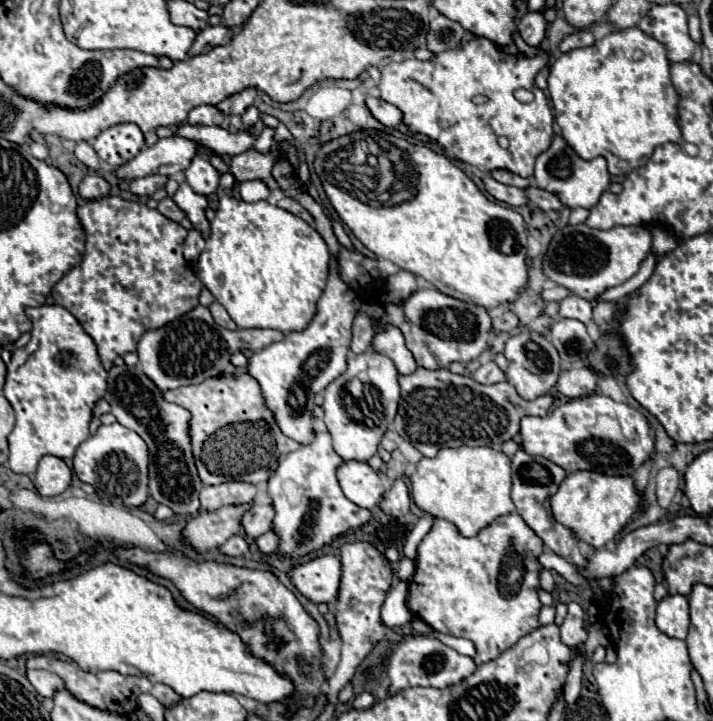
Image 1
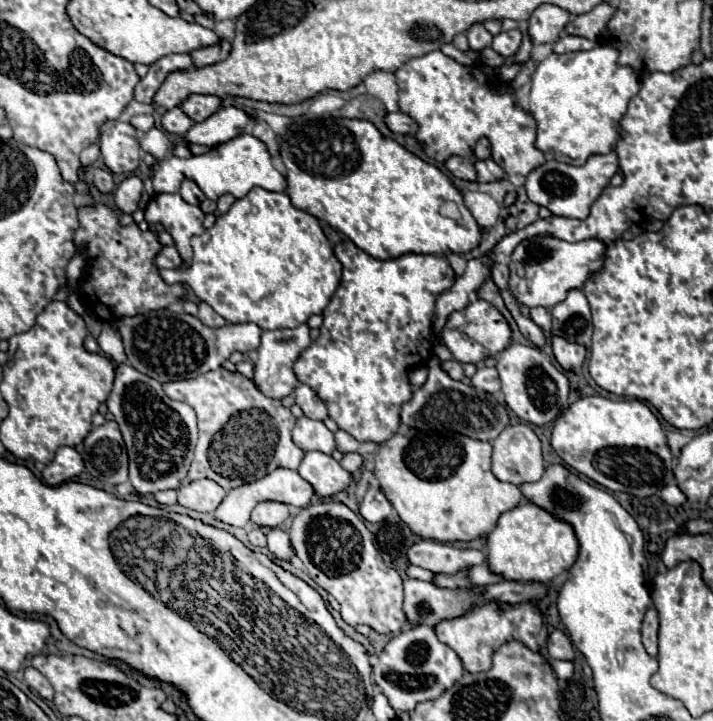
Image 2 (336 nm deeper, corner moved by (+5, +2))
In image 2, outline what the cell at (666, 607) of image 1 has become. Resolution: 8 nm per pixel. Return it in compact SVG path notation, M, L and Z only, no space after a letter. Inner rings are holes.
M652 607L644 615L642 643L644 643L646 653L650 657L656 657L656 653L658 653L658 617L656 617L656 609L652 609Z

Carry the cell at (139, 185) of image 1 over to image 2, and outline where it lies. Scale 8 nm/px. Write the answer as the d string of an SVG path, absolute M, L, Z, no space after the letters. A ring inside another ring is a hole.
M242 133L240 137L236 137L224 145L216 145L204 155L192 155L188 159L180 159L174 155L166 157L152 169L152 175L144 181L144 189L150 195L178 193L182 179L192 179L210 201L216 201L218 197L222 197L226 193L232 193L236 199L242 199L252 187L262 187L266 191L284 191L286 189L284 175L280 175L274 169L266 145L248 133Z

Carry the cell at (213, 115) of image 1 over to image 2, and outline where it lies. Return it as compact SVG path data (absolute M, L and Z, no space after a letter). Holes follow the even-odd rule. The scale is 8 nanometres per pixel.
M172 107L162 115L162 129L168 133L184 135L190 127L192 127L192 119L180 107Z

